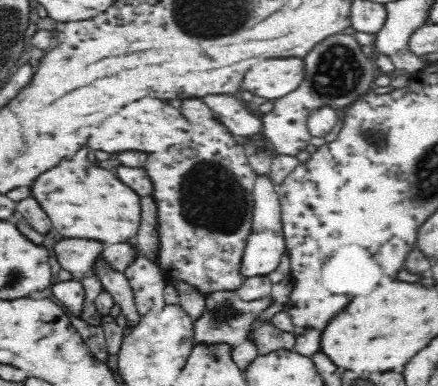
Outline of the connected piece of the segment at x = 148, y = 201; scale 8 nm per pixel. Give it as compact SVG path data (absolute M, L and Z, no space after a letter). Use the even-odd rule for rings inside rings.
M143 196L139 201L141 206L141 220L138 233L133 241L145 257L149 258L153 264L157 264L159 234L157 226L157 204L153 196Z

